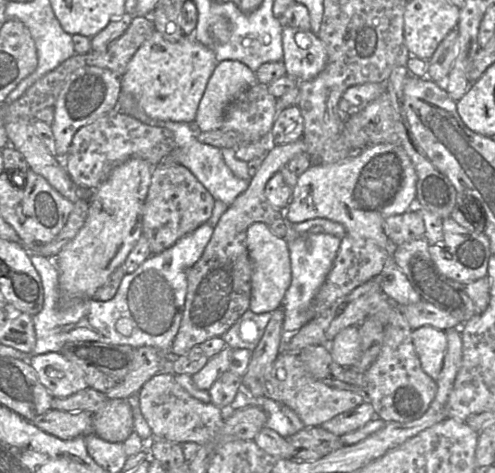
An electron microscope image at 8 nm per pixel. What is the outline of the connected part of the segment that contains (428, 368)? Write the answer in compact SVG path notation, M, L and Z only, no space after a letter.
M422 326L412 331L412 341L422 369L436 381L446 352L446 333L435 327Z

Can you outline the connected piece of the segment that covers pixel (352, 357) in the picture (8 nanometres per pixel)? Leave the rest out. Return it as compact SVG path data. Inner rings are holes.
M358 326L342 329L330 342L332 359L343 367L354 365L361 355L361 339Z

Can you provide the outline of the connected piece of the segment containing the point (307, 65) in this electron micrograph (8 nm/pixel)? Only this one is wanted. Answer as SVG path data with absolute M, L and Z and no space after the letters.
M284 26L282 45L287 75L299 83L313 79L324 69L327 50L313 32Z

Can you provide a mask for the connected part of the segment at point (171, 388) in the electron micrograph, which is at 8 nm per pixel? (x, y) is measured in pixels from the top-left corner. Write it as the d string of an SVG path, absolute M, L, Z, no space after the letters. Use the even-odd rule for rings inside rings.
M158 373L148 380L137 393L140 410L152 430L154 438L176 443L194 442L204 445L211 441L222 427L225 414L210 403L192 397L175 380L174 373Z

